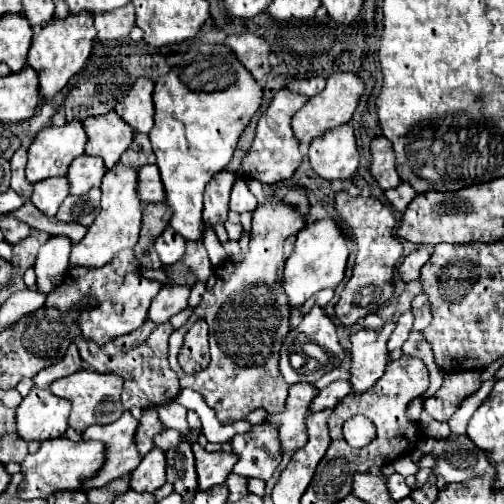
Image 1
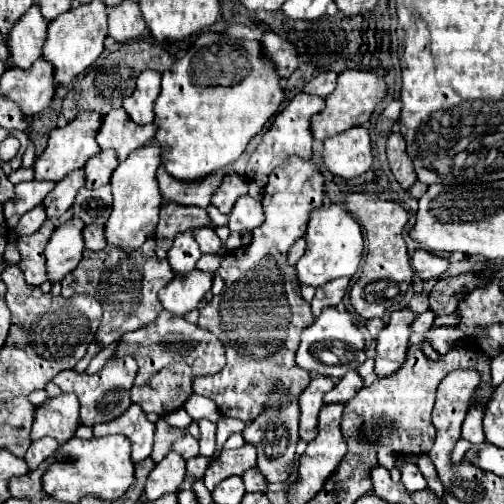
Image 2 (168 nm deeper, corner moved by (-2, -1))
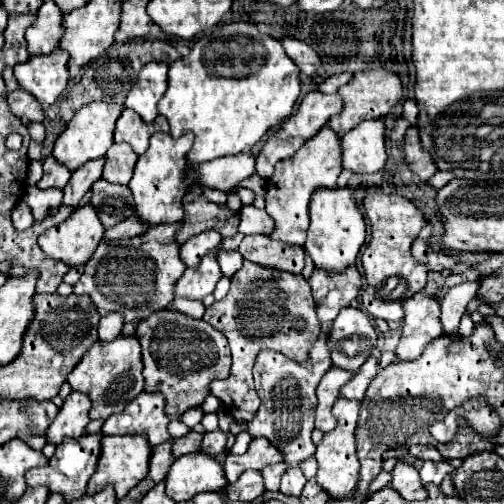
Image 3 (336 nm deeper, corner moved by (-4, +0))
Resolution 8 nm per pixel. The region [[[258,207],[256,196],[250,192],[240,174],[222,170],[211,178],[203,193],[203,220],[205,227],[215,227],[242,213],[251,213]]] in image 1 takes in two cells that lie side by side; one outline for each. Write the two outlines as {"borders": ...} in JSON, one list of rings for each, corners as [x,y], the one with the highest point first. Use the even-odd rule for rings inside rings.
{"borders":[[[[222,170],[211,178],[203,193],[203,220],[205,227],[215,227],[231,218],[229,201],[231,188],[240,174]]],[[[242,176],[236,179],[236,183],[231,188],[229,201],[230,214],[238,217],[242,213],[251,213],[258,207],[256,196],[250,192],[245,179]]]]}

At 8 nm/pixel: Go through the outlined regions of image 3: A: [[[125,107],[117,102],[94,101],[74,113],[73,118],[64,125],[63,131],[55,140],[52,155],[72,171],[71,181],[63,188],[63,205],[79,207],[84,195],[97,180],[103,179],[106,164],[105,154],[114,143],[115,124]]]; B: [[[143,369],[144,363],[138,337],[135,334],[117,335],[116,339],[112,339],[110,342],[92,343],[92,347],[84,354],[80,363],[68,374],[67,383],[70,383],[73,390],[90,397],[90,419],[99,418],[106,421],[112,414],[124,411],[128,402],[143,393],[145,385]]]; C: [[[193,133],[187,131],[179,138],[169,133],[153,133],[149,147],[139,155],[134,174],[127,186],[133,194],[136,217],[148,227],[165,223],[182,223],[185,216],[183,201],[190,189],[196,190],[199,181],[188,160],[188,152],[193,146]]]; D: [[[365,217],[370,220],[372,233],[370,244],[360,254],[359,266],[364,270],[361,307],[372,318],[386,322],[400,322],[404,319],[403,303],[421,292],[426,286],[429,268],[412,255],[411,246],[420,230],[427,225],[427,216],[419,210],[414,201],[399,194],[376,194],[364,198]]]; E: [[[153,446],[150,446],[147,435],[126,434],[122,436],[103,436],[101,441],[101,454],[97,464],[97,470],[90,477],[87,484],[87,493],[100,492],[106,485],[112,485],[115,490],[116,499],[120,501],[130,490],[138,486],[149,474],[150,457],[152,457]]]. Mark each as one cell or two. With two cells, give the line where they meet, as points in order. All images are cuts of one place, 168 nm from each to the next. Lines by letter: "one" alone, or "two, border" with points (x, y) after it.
A: two, border (104, 157), (95, 157), (72, 171)
B: one
C: one
D: one
E: one

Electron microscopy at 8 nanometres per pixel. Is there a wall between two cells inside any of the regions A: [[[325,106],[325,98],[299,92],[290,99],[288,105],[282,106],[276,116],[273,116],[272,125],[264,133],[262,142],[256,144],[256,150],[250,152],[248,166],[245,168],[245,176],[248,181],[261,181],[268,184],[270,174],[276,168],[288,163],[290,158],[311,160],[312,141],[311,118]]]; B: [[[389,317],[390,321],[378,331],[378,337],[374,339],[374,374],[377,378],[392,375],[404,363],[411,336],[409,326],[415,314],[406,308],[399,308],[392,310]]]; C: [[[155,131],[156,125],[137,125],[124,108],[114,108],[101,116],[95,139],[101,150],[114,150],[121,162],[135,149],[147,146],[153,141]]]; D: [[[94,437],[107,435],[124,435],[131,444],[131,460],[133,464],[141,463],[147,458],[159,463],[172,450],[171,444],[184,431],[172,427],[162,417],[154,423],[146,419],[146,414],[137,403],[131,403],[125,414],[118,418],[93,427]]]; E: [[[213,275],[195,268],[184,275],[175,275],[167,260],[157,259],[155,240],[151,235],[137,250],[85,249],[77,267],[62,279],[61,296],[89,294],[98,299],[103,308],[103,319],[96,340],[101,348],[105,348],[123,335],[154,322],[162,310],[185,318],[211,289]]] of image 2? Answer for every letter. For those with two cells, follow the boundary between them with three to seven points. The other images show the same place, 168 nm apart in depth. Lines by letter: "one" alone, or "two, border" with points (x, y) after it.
A: one
B: one
C: one
D: two, border (155, 424), (153, 441), (149, 457)
E: two, border (175, 276), (156, 295), (162, 309)

